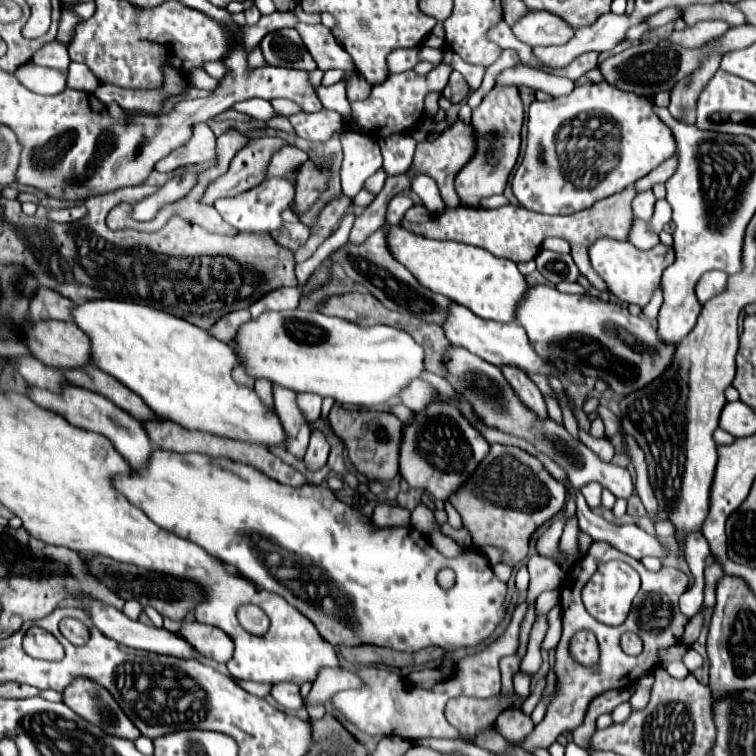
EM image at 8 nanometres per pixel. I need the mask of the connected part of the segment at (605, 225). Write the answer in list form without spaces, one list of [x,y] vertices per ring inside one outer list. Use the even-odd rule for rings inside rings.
[[[666,159],[662,165],[658,165],[654,171],[650,171],[646,177],[642,177],[632,187],[628,187],[616,195],[610,195],[610,197],[594,203],[592,207],[582,209],[574,215],[566,215],[566,217],[560,217],[560,215],[550,217],[550,215],[528,211],[524,207],[516,207],[516,205],[504,205],[498,209],[472,209],[472,207],[460,205],[456,209],[446,209],[446,213],[436,215],[428,223],[414,225],[408,221],[402,221],[402,225],[406,229],[410,229],[412,233],[418,233],[418,235],[424,235],[430,239],[450,239],[450,241],[462,241],[468,245],[482,247],[482,249],[490,251],[492,255],[510,259],[514,263],[534,259],[536,251],[540,251],[540,245],[546,237],[562,237],[570,243],[572,257],[574,257],[580,273],[590,281],[590,285],[594,285],[598,291],[608,291],[606,283],[600,279],[600,275],[596,275],[596,271],[590,265],[590,259],[588,259],[590,243],[594,243],[600,237],[612,237],[612,239],[626,241],[628,233],[630,233],[630,225],[632,225],[630,203],[632,203],[634,195],[638,191],[652,189],[652,185],[656,185],[656,183],[664,183],[674,171],[676,171],[676,159]]]

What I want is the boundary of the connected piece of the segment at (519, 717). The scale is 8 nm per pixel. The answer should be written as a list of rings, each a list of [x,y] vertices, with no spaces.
[[[508,709],[496,719],[496,731],[514,743],[522,741],[532,729],[534,725],[530,717],[524,715],[520,709]]]

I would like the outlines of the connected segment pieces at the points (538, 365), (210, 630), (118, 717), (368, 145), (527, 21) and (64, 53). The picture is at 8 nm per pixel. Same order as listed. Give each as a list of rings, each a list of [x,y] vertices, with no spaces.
[[[454,303],[454,307],[450,307],[450,319],[446,319],[446,323],[442,323],[442,327],[444,327],[444,333],[452,345],[466,347],[470,353],[482,357],[488,363],[494,363],[498,367],[502,367],[506,363],[516,365],[516,367],[524,369],[528,375],[532,375],[532,373],[542,373],[546,377],[550,375],[548,363],[544,359],[538,359],[538,355],[530,347],[530,341],[528,341],[524,327],[518,323],[486,321],[486,319],[474,315],[472,311],[468,311],[466,307]]]
[[[184,621],[180,629],[182,637],[204,657],[218,663],[228,663],[234,655],[234,641],[222,629],[212,625],[202,625],[196,621]]]
[[[74,679],[74,683],[62,691],[62,701],[88,723],[102,727],[108,735],[118,735],[120,739],[130,741],[140,737],[140,731],[118,707],[114,697],[92,679]]]
[[[346,131],[346,135],[340,135],[344,161],[342,161],[342,191],[348,197],[354,197],[362,185],[364,185],[364,169],[366,177],[372,175],[376,169],[382,167],[382,155],[380,147],[372,137],[358,135],[356,131]]]
[[[548,11],[526,13],[522,19],[518,19],[518,23],[512,25],[512,33],[528,47],[564,45],[574,35],[574,31],[562,23],[560,17]]]
[[[50,41],[42,49],[38,49],[32,61],[36,65],[52,67],[52,69],[56,69],[60,73],[68,73],[68,65],[70,65],[68,49],[62,43],[58,43],[58,41]]]

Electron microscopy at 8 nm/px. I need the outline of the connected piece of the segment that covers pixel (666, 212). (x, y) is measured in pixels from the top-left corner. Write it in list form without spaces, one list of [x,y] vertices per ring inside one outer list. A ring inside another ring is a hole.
[[[658,199],[654,207],[654,215],[650,219],[650,229],[654,233],[660,233],[662,227],[671,221],[672,209],[666,199]]]

